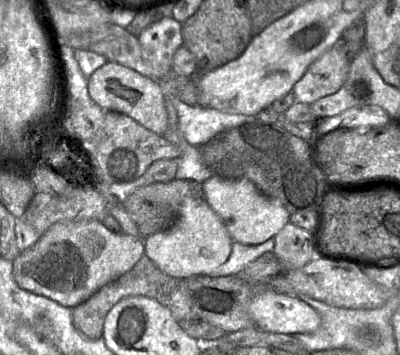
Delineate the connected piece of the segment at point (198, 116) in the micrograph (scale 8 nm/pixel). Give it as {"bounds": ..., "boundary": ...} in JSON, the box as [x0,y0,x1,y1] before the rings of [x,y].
{"bounds":[166,93,246,147],"boundary":[[[169,93],[166,99],[170,99],[176,108],[179,133],[188,143],[197,147],[206,144],[218,134],[218,131],[226,129],[228,124],[244,121],[246,116],[226,113],[201,105],[188,105]]]}

